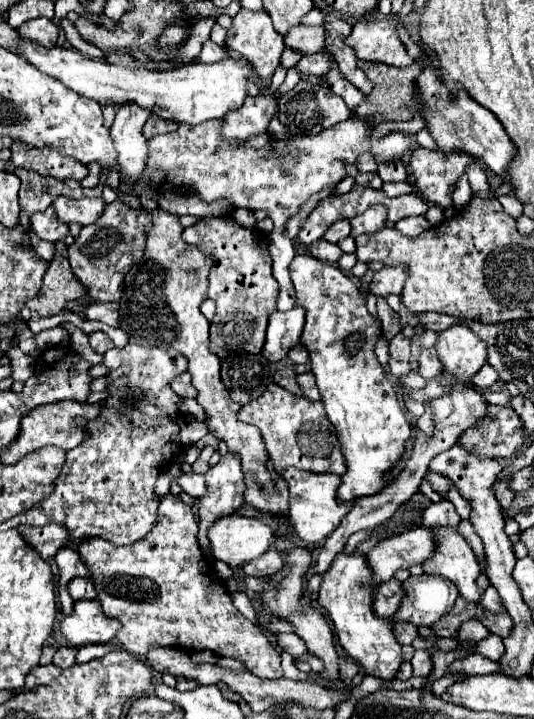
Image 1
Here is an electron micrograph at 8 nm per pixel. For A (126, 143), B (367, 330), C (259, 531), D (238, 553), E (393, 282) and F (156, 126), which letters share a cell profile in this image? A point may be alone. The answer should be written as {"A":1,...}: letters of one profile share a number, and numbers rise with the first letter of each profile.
{"A":1,"B":2,"C":3,"D":3,"E":4,"F":5}

